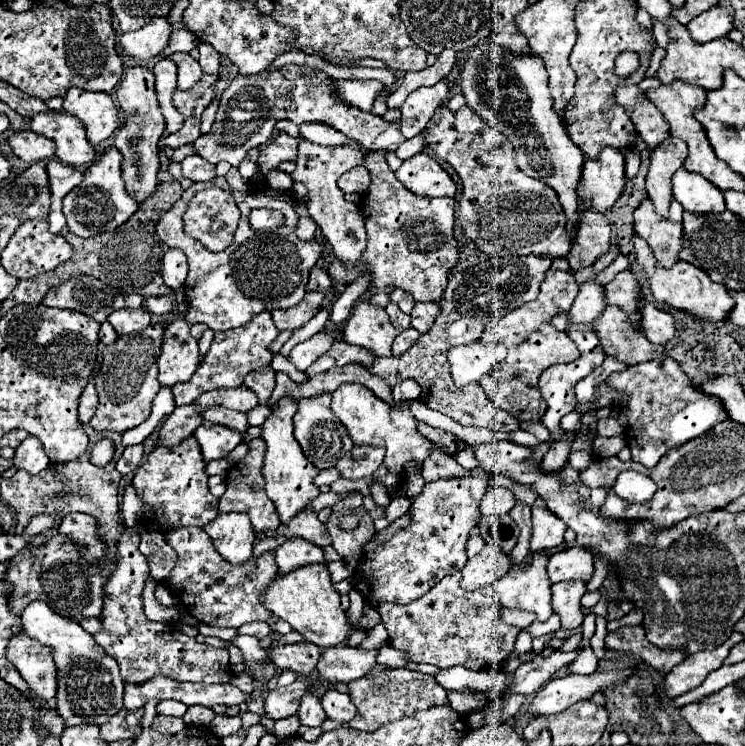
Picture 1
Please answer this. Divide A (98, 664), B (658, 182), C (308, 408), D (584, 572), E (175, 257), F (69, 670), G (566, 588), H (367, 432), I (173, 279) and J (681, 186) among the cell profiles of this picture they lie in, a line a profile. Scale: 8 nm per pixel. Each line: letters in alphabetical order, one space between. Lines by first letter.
A F
B
C
D
E I
G
H
J

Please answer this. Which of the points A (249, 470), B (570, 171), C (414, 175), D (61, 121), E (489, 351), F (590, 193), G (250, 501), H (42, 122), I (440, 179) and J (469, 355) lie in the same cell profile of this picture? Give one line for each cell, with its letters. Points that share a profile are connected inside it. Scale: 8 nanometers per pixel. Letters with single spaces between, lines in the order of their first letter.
A G
B
C I
D H
E J
F

